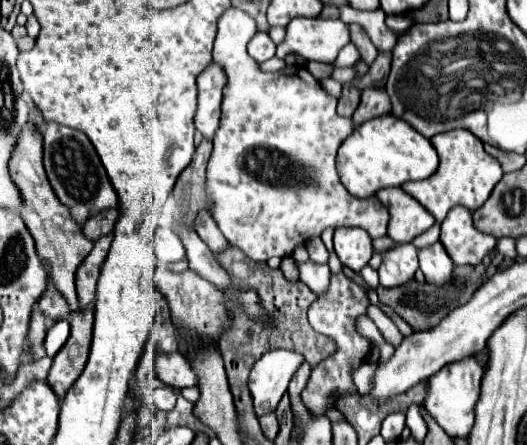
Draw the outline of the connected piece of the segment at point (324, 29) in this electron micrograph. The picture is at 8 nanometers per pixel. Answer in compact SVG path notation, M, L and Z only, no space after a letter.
M296 17L286 27L286 39L278 45L276 57L296 53L308 61L332 63L338 51L350 41L348 23L340 19Z

